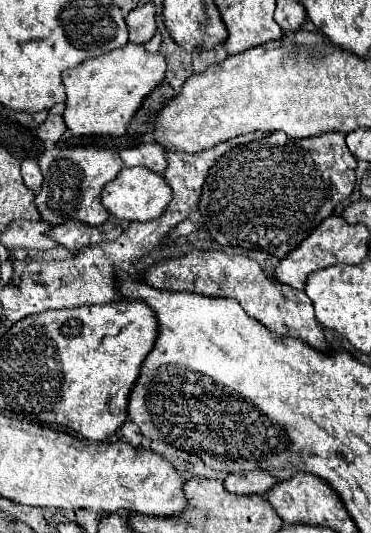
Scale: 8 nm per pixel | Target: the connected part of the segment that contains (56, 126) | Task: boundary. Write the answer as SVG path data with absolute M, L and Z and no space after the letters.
M49 115L45 123L37 129L37 137L43 141L59 141L61 135L67 131L67 125L61 115Z

